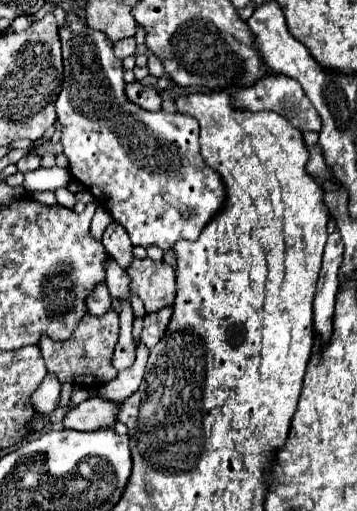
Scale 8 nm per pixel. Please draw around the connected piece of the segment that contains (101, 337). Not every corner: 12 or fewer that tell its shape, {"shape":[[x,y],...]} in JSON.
{"shape":[[118,313],[88,315],[64,343],[42,337],[60,383],[96,387],[118,375]]}

